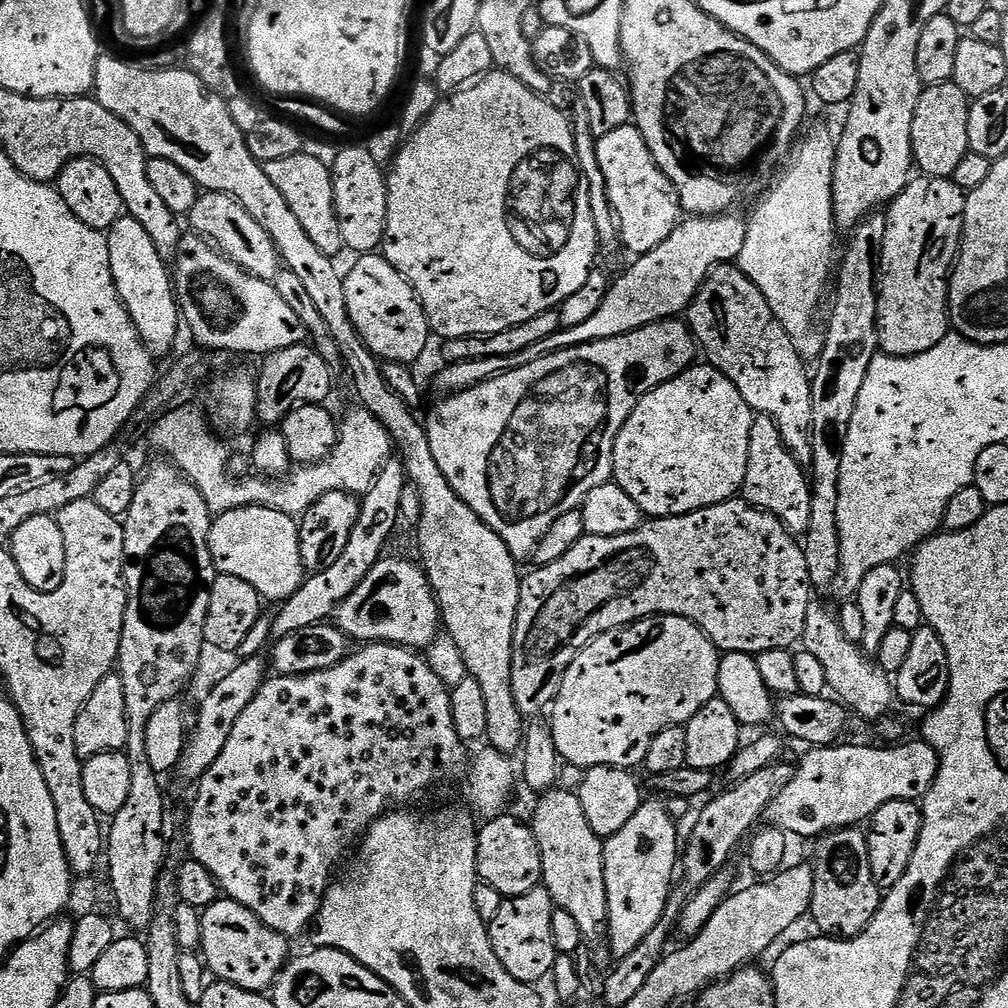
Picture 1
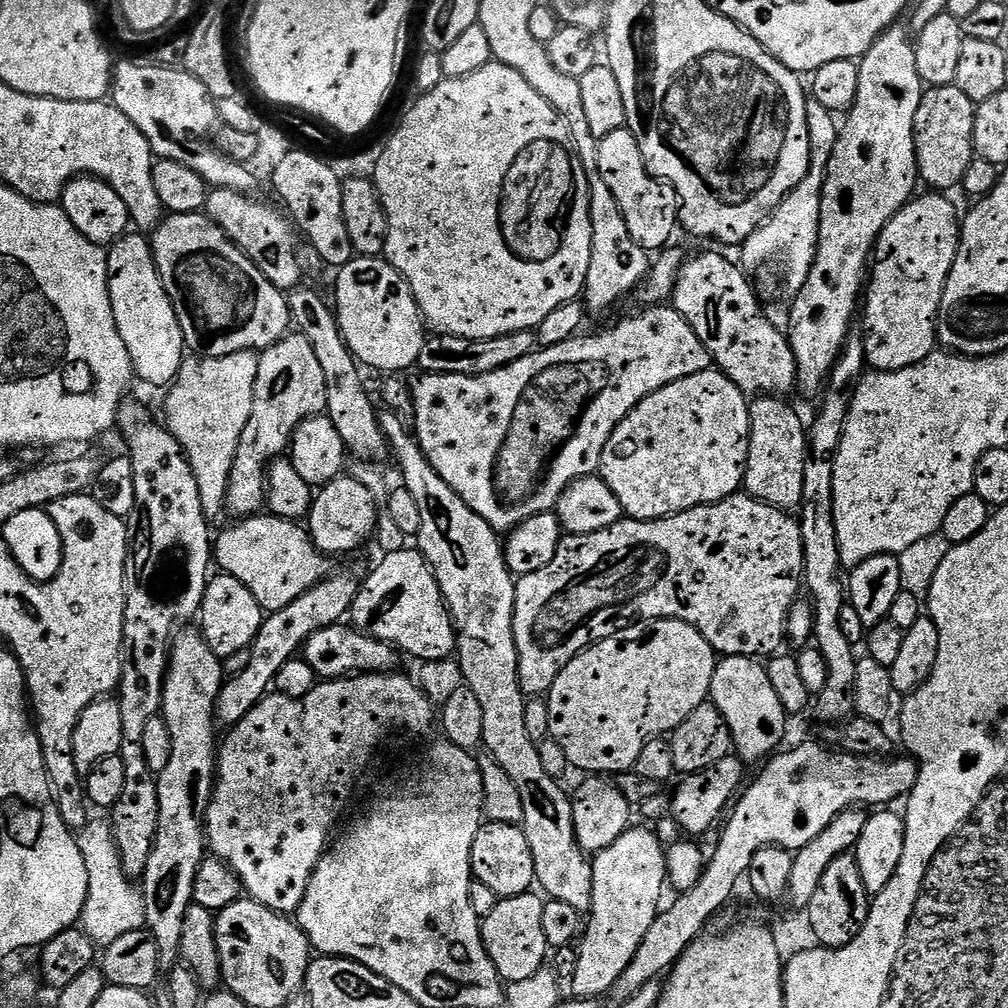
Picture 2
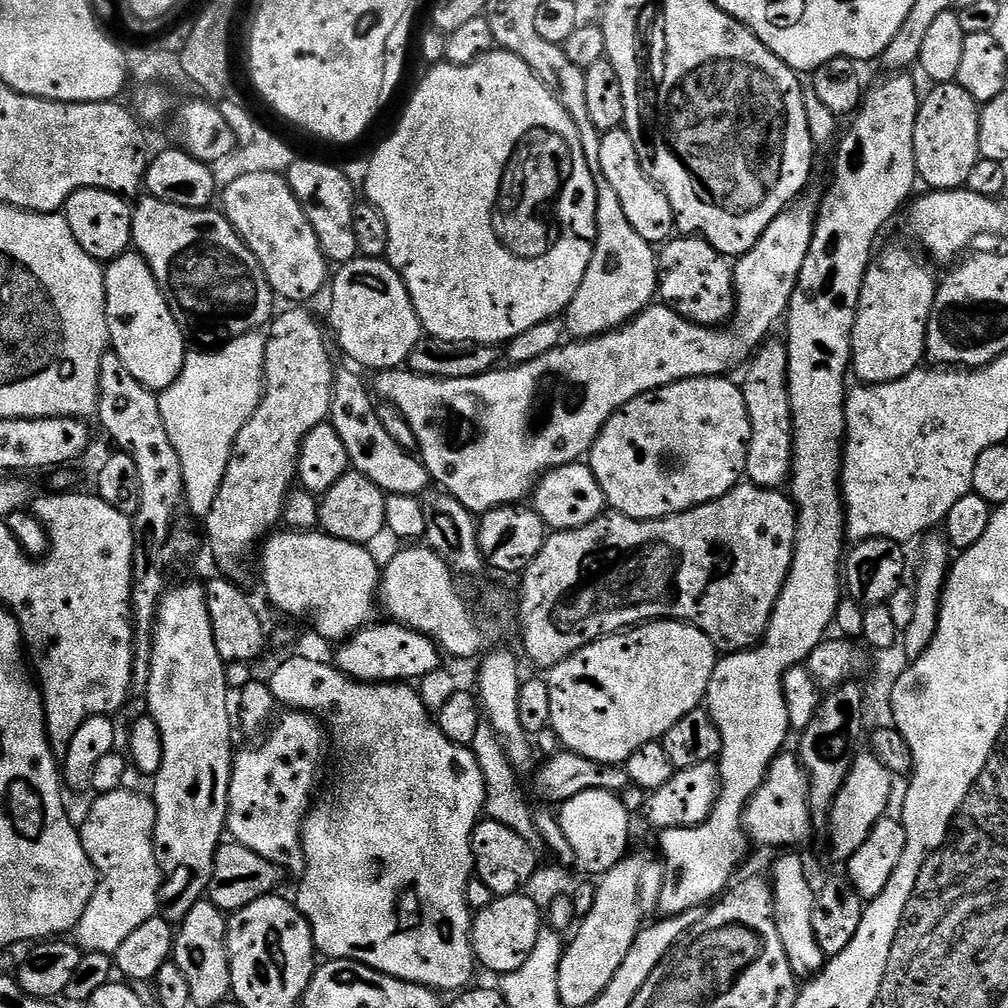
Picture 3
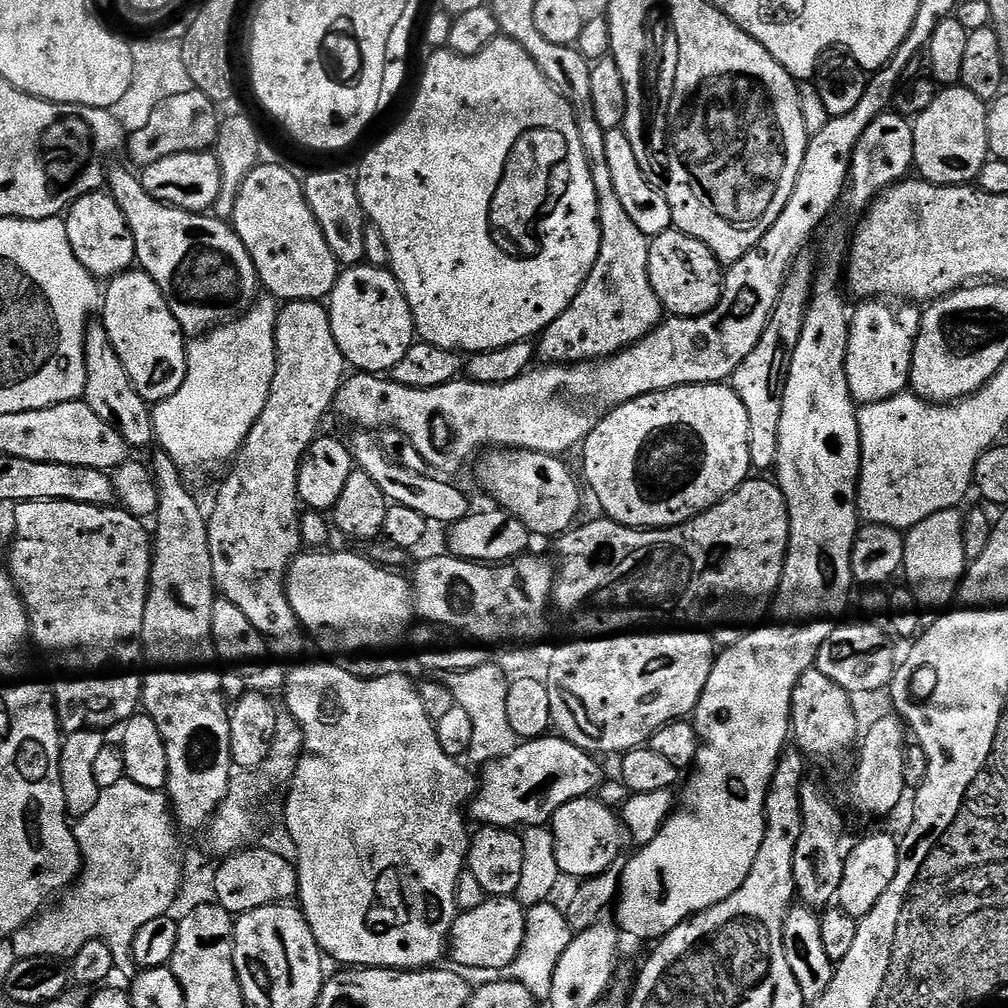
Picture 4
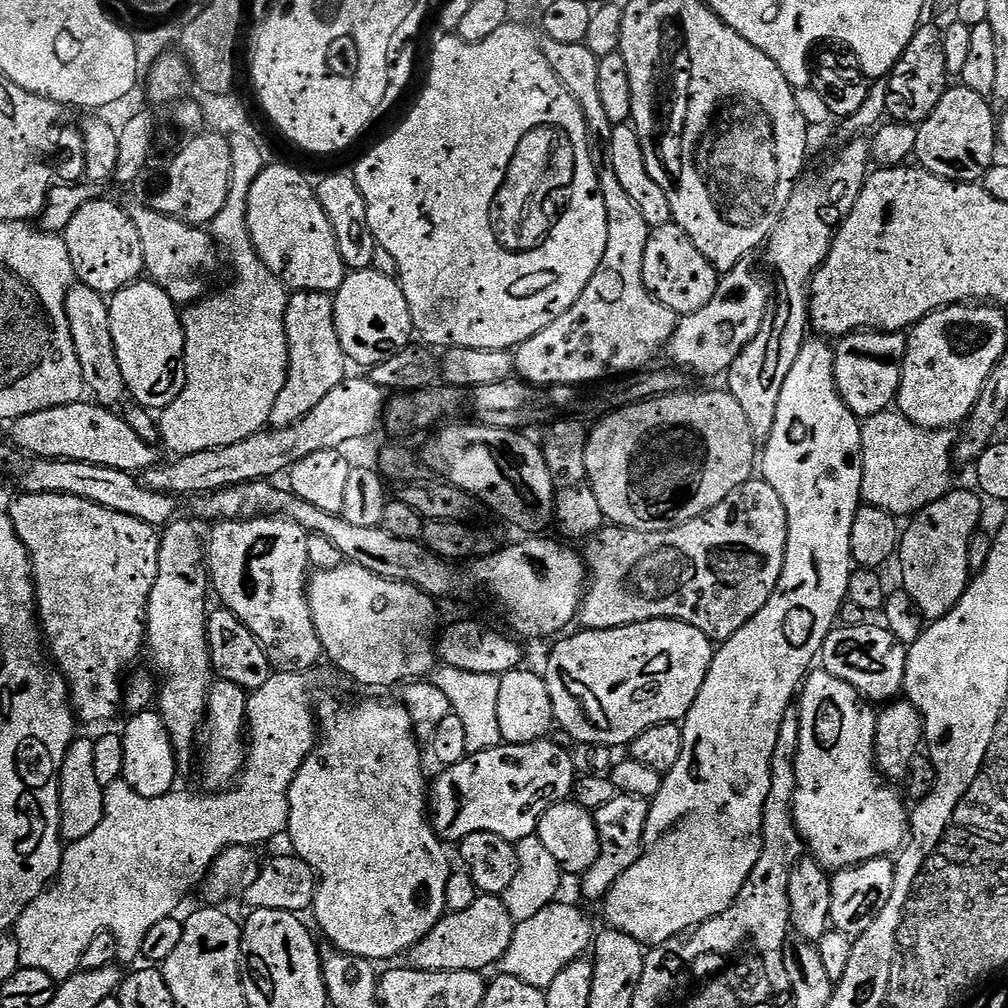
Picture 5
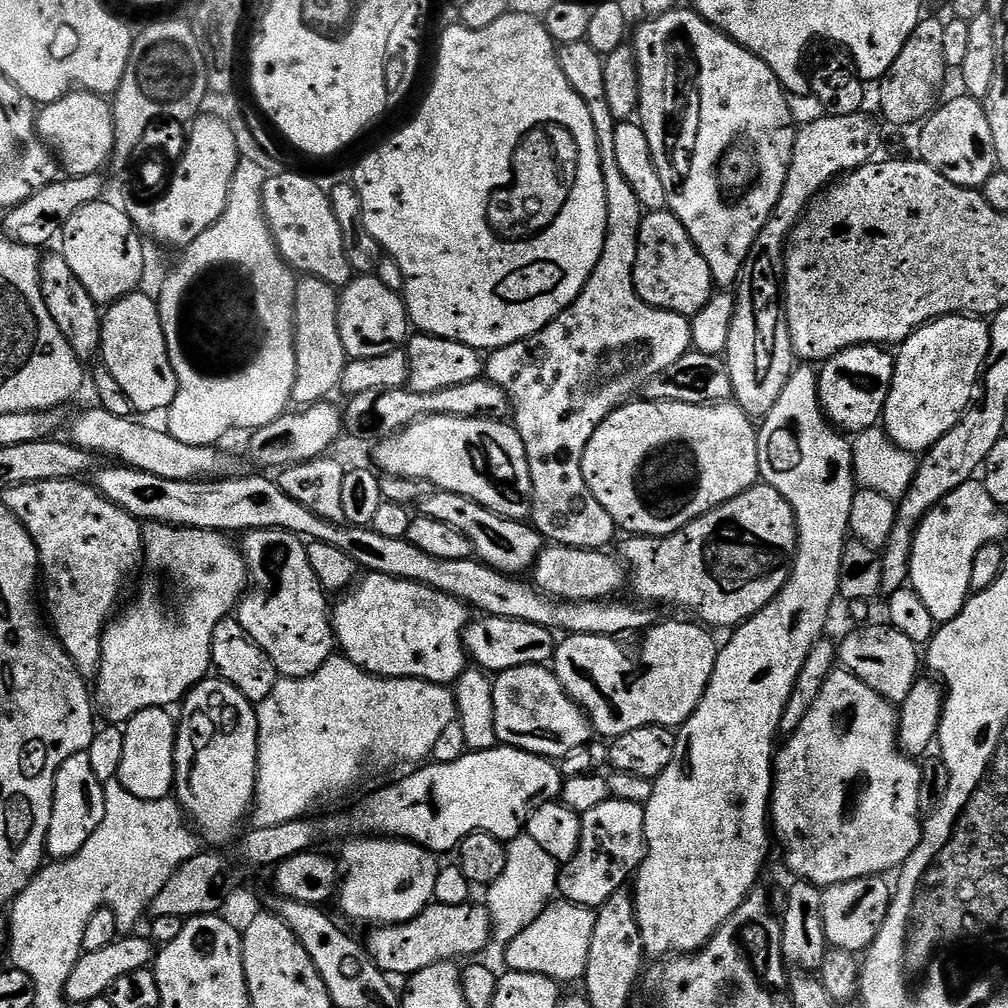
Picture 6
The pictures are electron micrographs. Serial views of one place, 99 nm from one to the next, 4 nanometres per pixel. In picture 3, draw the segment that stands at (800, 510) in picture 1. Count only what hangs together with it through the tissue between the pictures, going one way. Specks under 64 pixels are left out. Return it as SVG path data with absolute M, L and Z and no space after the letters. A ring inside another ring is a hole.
M769 338L756 349L746 365L742 391L750 418L750 442L746 476L759 488L783 489L792 474L792 411L788 393L788 346L783 339Z

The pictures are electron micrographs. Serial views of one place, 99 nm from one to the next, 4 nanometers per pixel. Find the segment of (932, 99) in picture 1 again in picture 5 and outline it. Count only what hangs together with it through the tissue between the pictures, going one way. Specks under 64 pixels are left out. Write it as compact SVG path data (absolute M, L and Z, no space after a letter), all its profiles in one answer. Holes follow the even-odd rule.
M963 86L949 87L929 116L916 128L915 159L919 167L935 176L957 180L960 184L983 181L986 170L997 159L997 113L992 113L989 97L974 94ZM989 104L989 105L988 105Z

